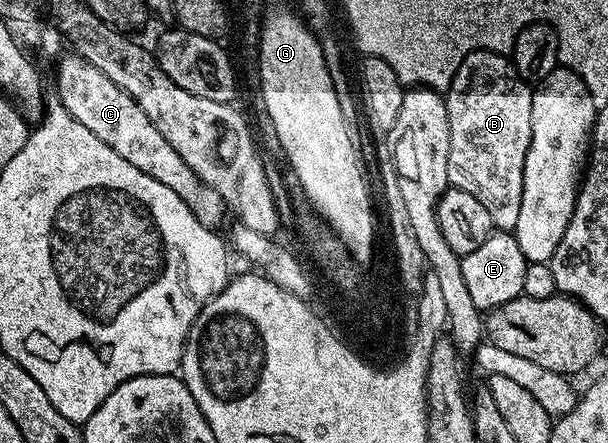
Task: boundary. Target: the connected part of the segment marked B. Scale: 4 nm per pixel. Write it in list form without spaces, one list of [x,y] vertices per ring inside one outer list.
[[[469,51],[457,67],[449,90],[444,92],[447,109],[447,177],[449,187],[471,193],[487,209],[494,228],[501,233],[516,232],[519,221],[519,204],[523,201],[523,161],[531,139],[530,84],[517,76],[512,62],[500,51]]]

